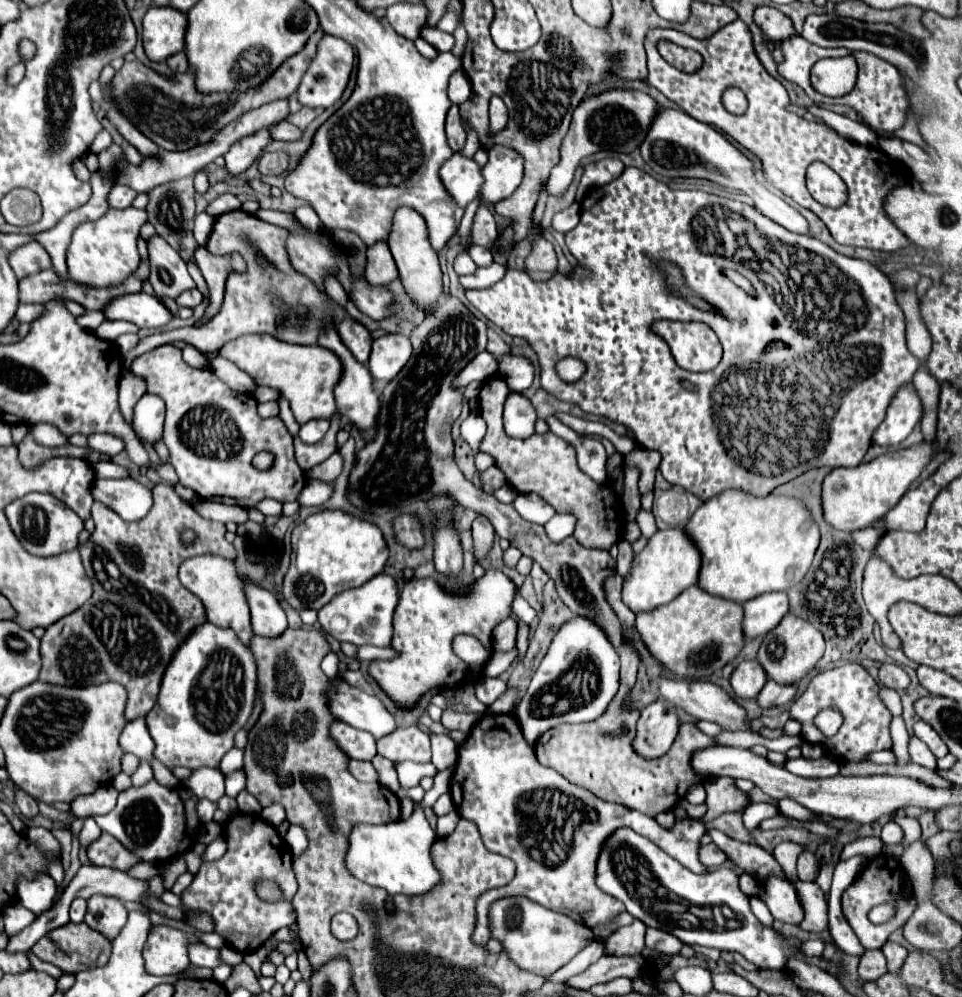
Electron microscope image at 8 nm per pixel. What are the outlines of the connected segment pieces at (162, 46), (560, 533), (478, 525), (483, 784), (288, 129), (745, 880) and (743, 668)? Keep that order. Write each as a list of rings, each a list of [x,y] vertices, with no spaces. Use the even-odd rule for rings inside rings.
[[[150,7],[144,15],[142,43],[146,57],[154,63],[166,61],[184,49],[186,15],[172,7]]]
[[[556,513],[544,527],[546,527],[546,533],[548,533],[550,541],[560,543],[568,535],[572,535],[572,531],[574,531],[574,517],[572,515],[560,515],[560,513]]]
[[[476,515],[474,523],[472,523],[472,535],[474,535],[474,545],[476,545],[476,561],[482,559],[488,549],[492,547],[492,541],[494,541],[494,527],[492,523],[488,523],[488,519],[484,519],[482,515]]]
[[[484,713],[480,717],[464,745],[460,745],[458,767],[452,775],[450,791],[458,813],[478,825],[486,849],[506,855],[516,863],[516,877],[508,885],[486,891],[480,895],[480,899],[476,899],[476,927],[472,933],[472,941],[476,945],[486,945],[490,939],[490,903],[508,895],[526,895],[536,903],[552,911],[560,911],[590,929],[612,923],[620,913],[626,911],[626,907],[596,887],[594,869],[604,839],[618,827],[632,827],[692,873],[708,873],[698,861],[698,841],[706,833],[706,827],[700,821],[684,817],[676,819],[672,829],[666,829],[640,811],[596,799],[596,795],[590,795],[588,789],[572,785],[554,769],[540,765],[532,747],[526,743],[516,717],[512,715]],[[520,799],[526,799],[524,809],[518,805]],[[528,849],[534,853],[534,857],[528,853]]]
[[[280,121],[280,123],[270,125],[270,135],[272,135],[274,139],[292,141],[292,139],[300,139],[300,137],[302,137],[302,131],[300,131],[298,127],[294,127],[292,123],[288,123],[288,121]]]
[[[746,873],[740,875],[740,889],[748,895],[748,897],[758,896],[760,891],[760,886],[757,880]]]
[[[742,661],[730,677],[730,685],[734,693],[742,699],[758,697],[764,683],[766,683],[766,673],[758,661]]]

